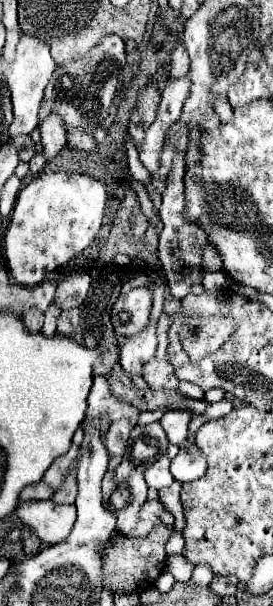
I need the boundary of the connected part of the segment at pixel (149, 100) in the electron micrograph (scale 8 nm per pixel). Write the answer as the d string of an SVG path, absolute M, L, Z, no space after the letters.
M146 87L146 89L140 93L138 101L136 101L136 107L132 109L130 123L128 123L128 133L132 135L132 139L134 139L134 143L136 143L138 149L140 149L140 145L142 145L142 139L144 139L146 129L154 123L158 101L160 101L158 89Z

